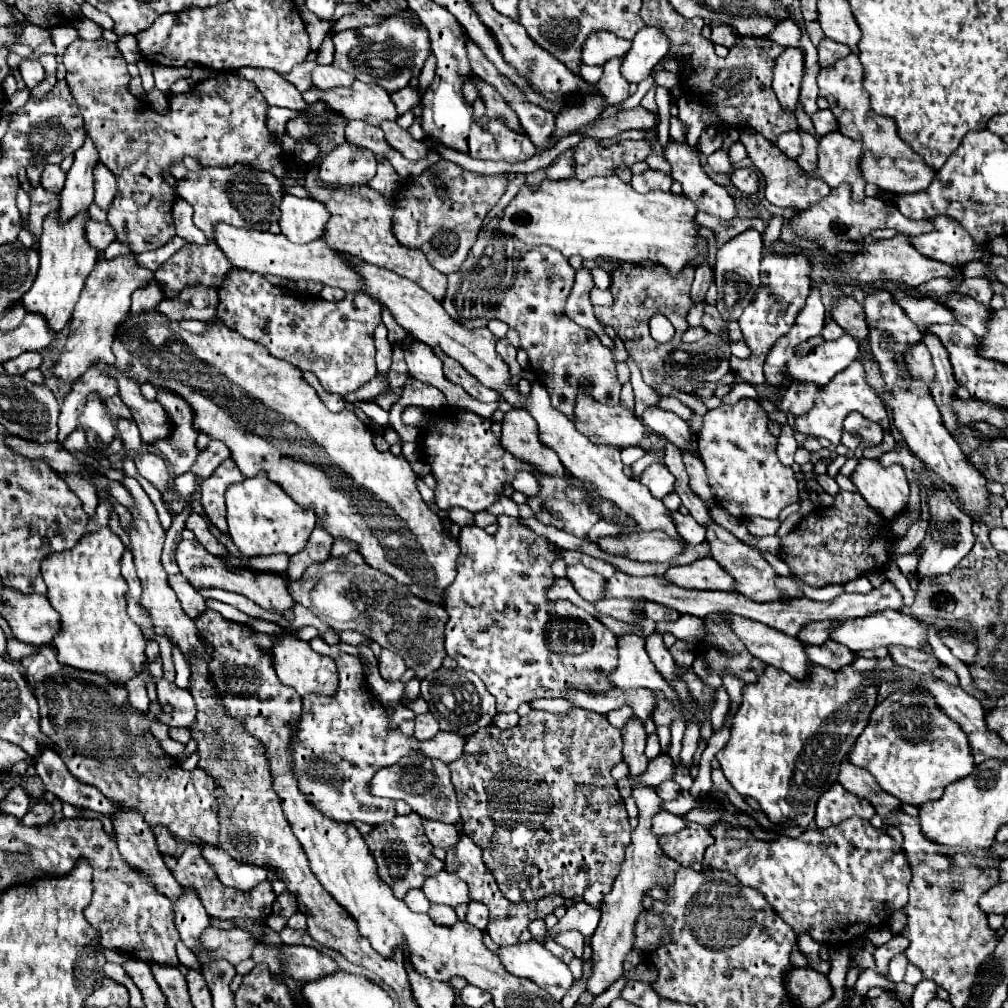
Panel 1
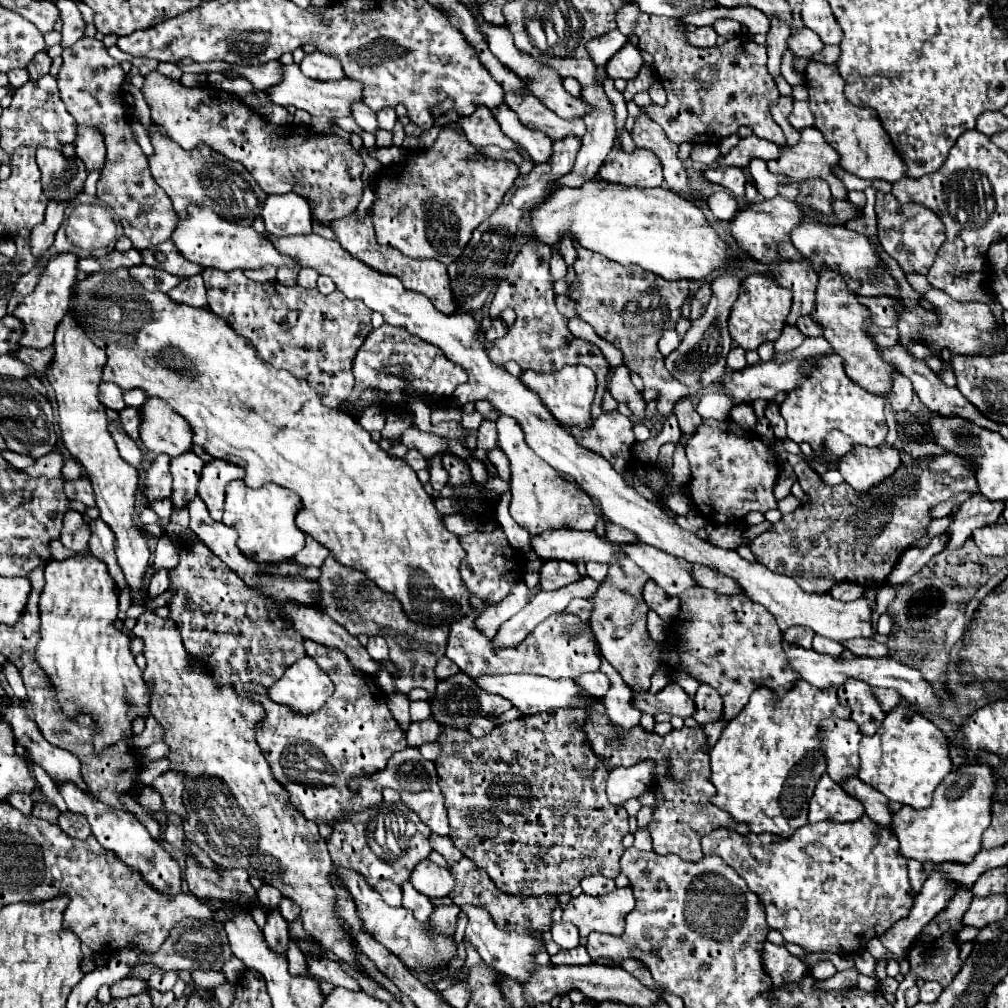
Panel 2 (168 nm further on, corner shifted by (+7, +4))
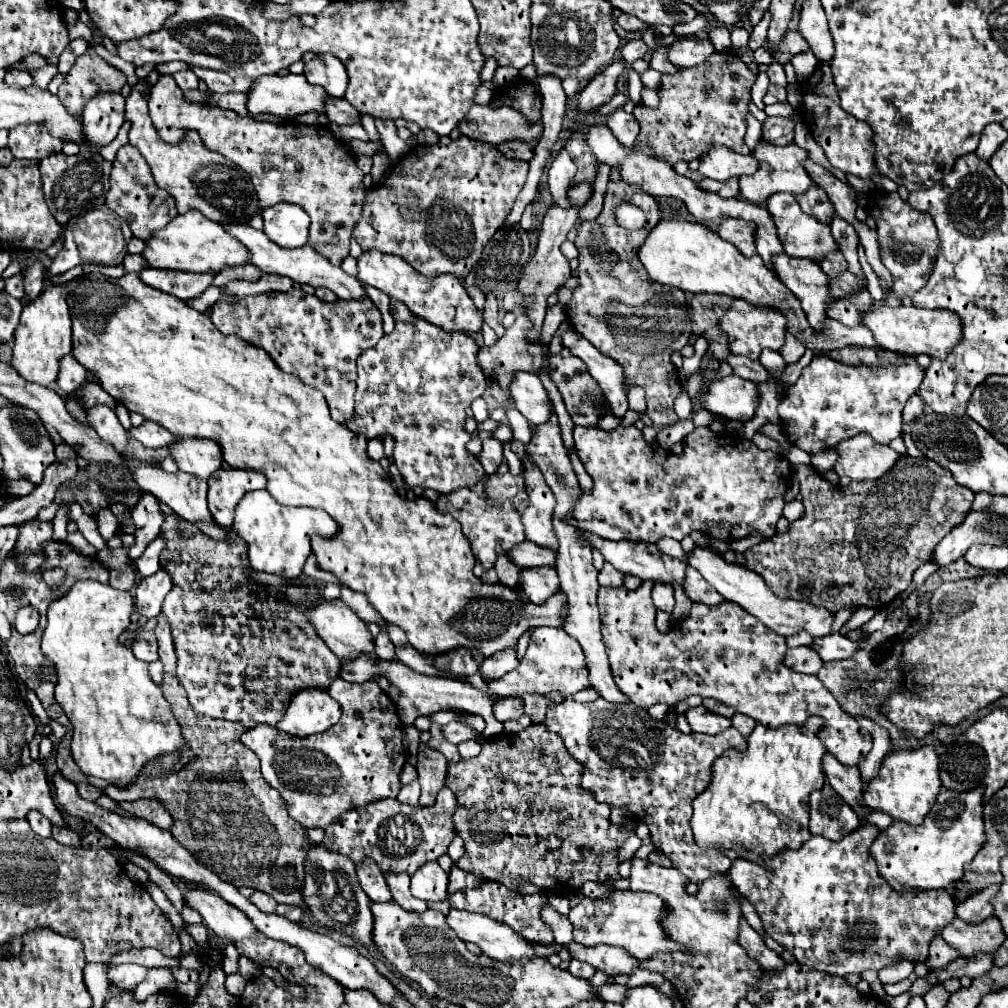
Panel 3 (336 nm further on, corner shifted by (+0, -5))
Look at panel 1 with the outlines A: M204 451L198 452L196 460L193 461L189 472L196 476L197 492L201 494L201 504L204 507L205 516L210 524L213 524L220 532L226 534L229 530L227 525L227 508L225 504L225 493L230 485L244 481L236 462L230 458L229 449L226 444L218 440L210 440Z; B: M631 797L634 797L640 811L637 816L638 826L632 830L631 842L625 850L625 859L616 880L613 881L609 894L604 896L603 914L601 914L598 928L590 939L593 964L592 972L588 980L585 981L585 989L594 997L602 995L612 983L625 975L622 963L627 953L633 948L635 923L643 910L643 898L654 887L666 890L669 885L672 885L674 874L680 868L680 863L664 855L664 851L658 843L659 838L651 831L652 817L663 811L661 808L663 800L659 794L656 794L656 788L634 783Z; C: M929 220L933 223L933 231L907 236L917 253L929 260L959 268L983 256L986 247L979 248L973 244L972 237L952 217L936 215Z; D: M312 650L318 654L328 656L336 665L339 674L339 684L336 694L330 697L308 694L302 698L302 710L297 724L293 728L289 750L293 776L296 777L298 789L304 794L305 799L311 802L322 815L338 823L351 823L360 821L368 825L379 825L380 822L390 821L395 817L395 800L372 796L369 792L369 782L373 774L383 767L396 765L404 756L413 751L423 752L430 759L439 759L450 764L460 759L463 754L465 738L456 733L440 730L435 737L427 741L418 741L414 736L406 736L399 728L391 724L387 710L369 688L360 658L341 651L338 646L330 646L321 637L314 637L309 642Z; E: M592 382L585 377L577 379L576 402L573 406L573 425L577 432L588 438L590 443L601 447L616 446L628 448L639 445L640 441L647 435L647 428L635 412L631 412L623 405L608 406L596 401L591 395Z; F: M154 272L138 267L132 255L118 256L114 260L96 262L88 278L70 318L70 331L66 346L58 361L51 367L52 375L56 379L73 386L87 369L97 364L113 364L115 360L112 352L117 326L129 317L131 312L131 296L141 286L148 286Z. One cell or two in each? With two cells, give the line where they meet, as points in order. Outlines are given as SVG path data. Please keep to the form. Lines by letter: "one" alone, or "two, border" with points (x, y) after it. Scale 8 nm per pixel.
A: two, border (229, 458), (226, 458), (198, 487)
B: one
C: one
D: one
E: one
F: one

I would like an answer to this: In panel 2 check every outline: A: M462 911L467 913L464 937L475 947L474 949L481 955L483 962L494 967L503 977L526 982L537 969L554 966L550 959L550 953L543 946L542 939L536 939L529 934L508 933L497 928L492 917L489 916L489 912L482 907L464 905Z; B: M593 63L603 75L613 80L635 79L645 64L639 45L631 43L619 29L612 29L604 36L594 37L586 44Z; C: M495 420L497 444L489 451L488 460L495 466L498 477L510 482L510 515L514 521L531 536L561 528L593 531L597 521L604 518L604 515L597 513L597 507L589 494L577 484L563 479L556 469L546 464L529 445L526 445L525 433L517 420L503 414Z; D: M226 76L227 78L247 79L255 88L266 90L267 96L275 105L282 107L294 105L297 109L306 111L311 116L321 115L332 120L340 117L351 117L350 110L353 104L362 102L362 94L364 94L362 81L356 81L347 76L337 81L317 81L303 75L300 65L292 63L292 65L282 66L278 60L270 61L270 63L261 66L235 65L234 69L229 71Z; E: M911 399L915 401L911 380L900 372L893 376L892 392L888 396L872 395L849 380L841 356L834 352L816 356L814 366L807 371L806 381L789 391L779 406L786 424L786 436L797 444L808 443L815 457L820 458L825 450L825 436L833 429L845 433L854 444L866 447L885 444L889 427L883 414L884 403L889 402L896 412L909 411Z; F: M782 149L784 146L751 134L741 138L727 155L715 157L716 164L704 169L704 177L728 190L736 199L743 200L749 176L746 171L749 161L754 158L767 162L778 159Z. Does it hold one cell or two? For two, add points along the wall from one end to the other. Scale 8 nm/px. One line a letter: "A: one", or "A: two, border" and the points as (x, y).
A: one
B: two, border (627, 39), (612, 55), (601, 69)
C: two, border (496, 446), (508, 458), (510, 481)
D: two, border (282, 66), (281, 79), (265, 89)
E: one
F: two, border (716, 164), (733, 165), (745, 169)

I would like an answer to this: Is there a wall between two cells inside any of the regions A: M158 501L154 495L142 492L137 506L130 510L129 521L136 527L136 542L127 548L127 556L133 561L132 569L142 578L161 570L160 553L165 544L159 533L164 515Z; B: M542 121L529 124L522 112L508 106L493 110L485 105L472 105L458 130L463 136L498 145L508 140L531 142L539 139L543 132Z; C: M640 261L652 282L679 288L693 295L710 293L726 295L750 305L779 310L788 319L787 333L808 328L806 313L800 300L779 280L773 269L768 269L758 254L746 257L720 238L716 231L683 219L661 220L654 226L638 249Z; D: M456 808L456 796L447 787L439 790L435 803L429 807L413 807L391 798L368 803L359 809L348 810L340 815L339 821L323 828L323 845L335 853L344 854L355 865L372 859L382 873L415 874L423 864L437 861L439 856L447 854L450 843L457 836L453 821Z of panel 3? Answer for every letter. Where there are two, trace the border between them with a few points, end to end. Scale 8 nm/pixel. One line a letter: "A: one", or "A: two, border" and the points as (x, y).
A: two, border (158, 537), (145, 548), (137, 560), (133, 561)
B: one
C: one
D: one

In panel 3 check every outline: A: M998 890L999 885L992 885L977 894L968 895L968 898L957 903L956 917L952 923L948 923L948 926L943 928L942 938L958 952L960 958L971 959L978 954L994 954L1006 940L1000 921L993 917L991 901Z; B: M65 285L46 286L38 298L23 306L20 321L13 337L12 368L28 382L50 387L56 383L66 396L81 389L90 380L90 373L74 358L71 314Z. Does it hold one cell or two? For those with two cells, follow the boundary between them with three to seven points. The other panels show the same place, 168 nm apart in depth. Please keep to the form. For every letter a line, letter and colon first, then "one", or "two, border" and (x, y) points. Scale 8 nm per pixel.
A: two, border (992, 916), (989, 915), (975, 924), (969, 924), (956, 917)
B: two, border (71, 353), (67, 353), (59, 361), (55, 382)

